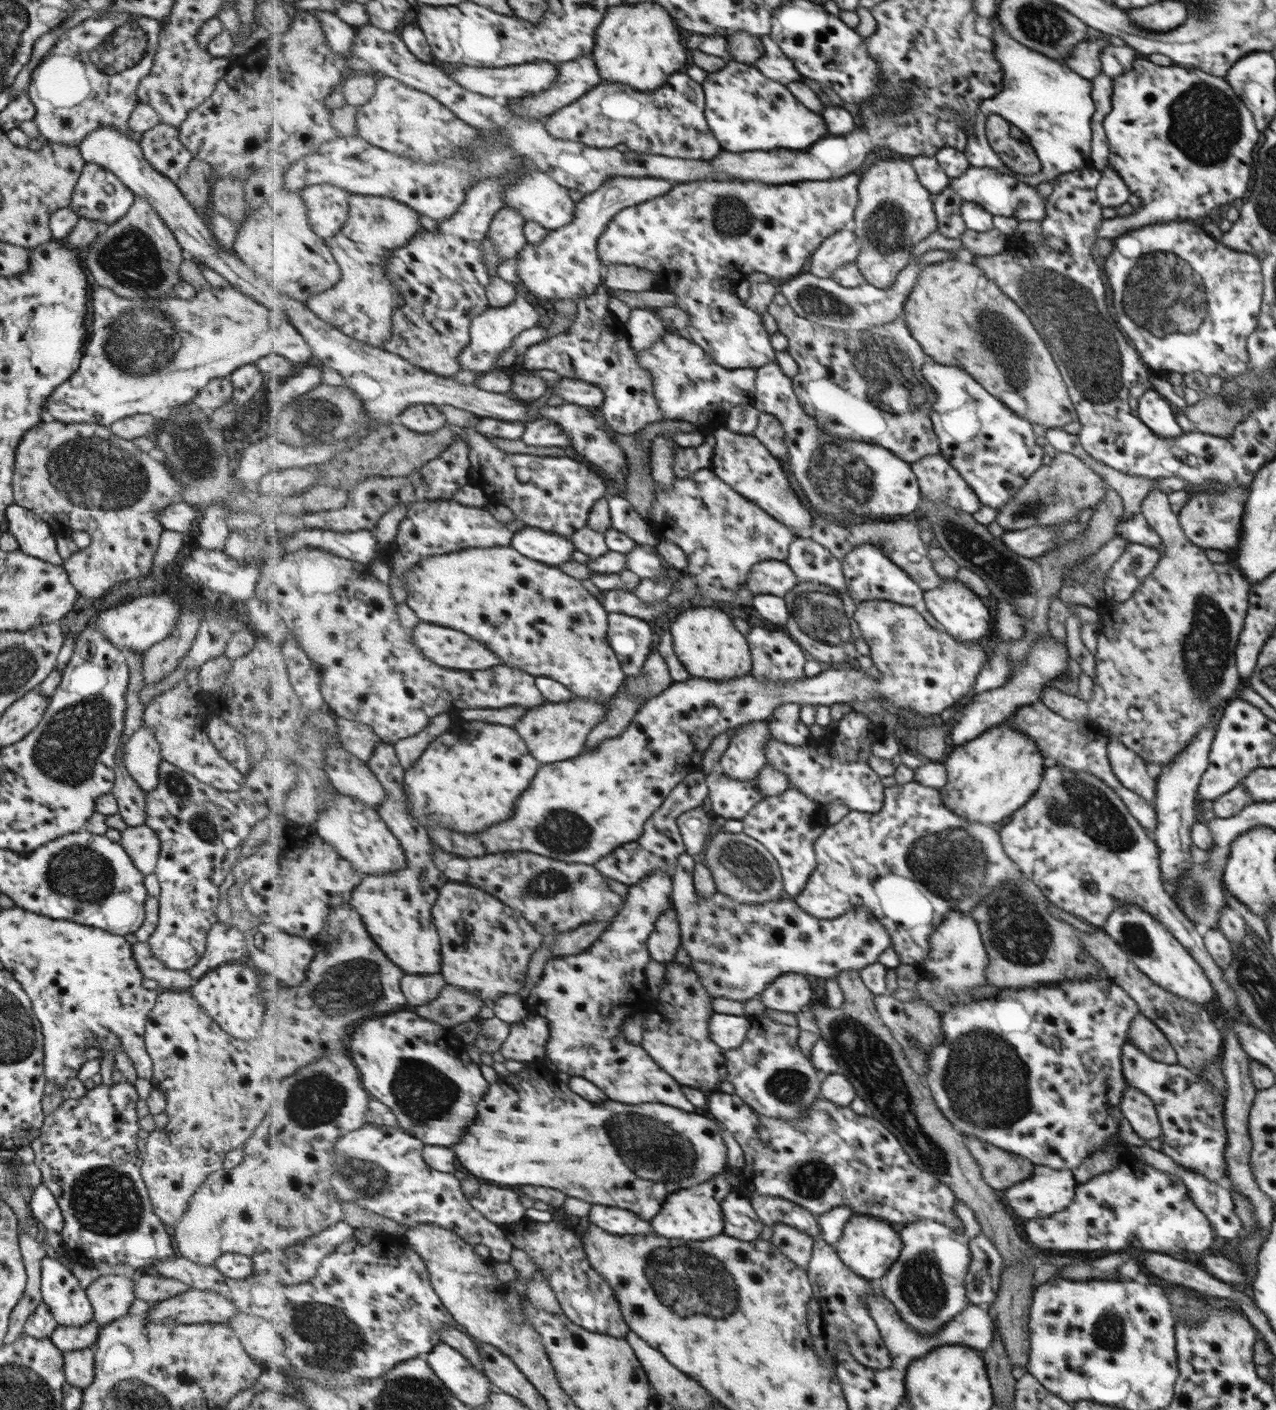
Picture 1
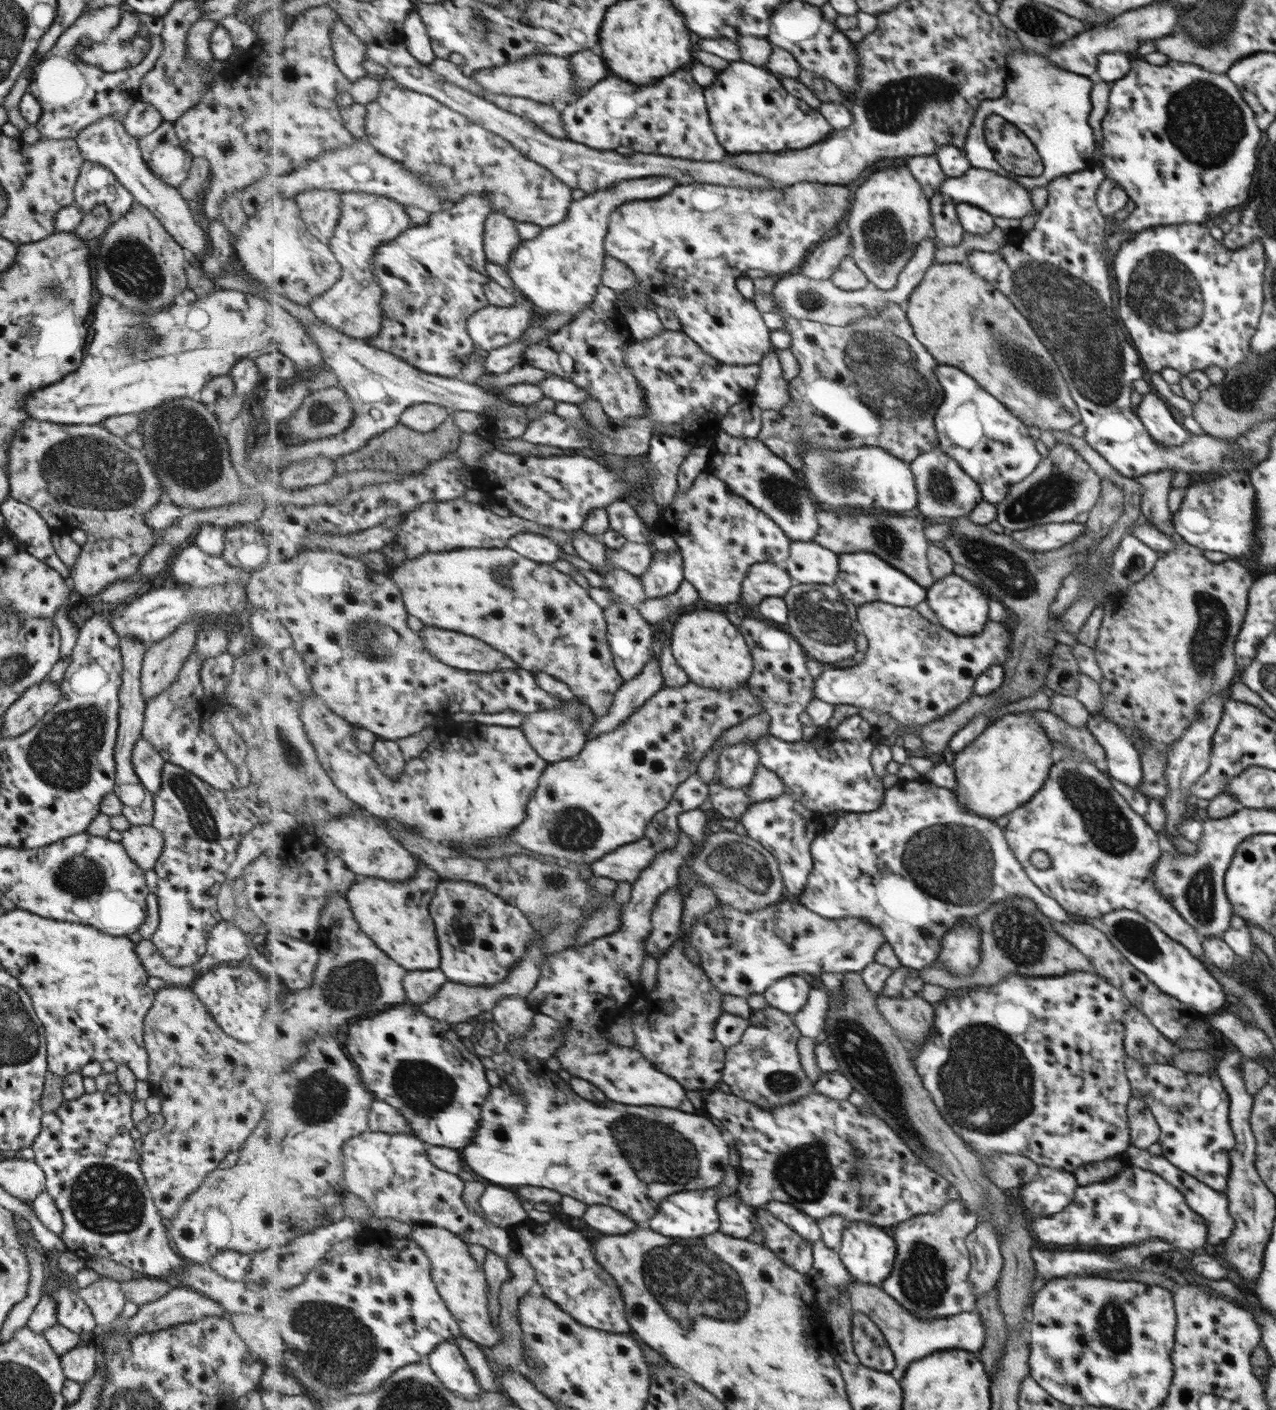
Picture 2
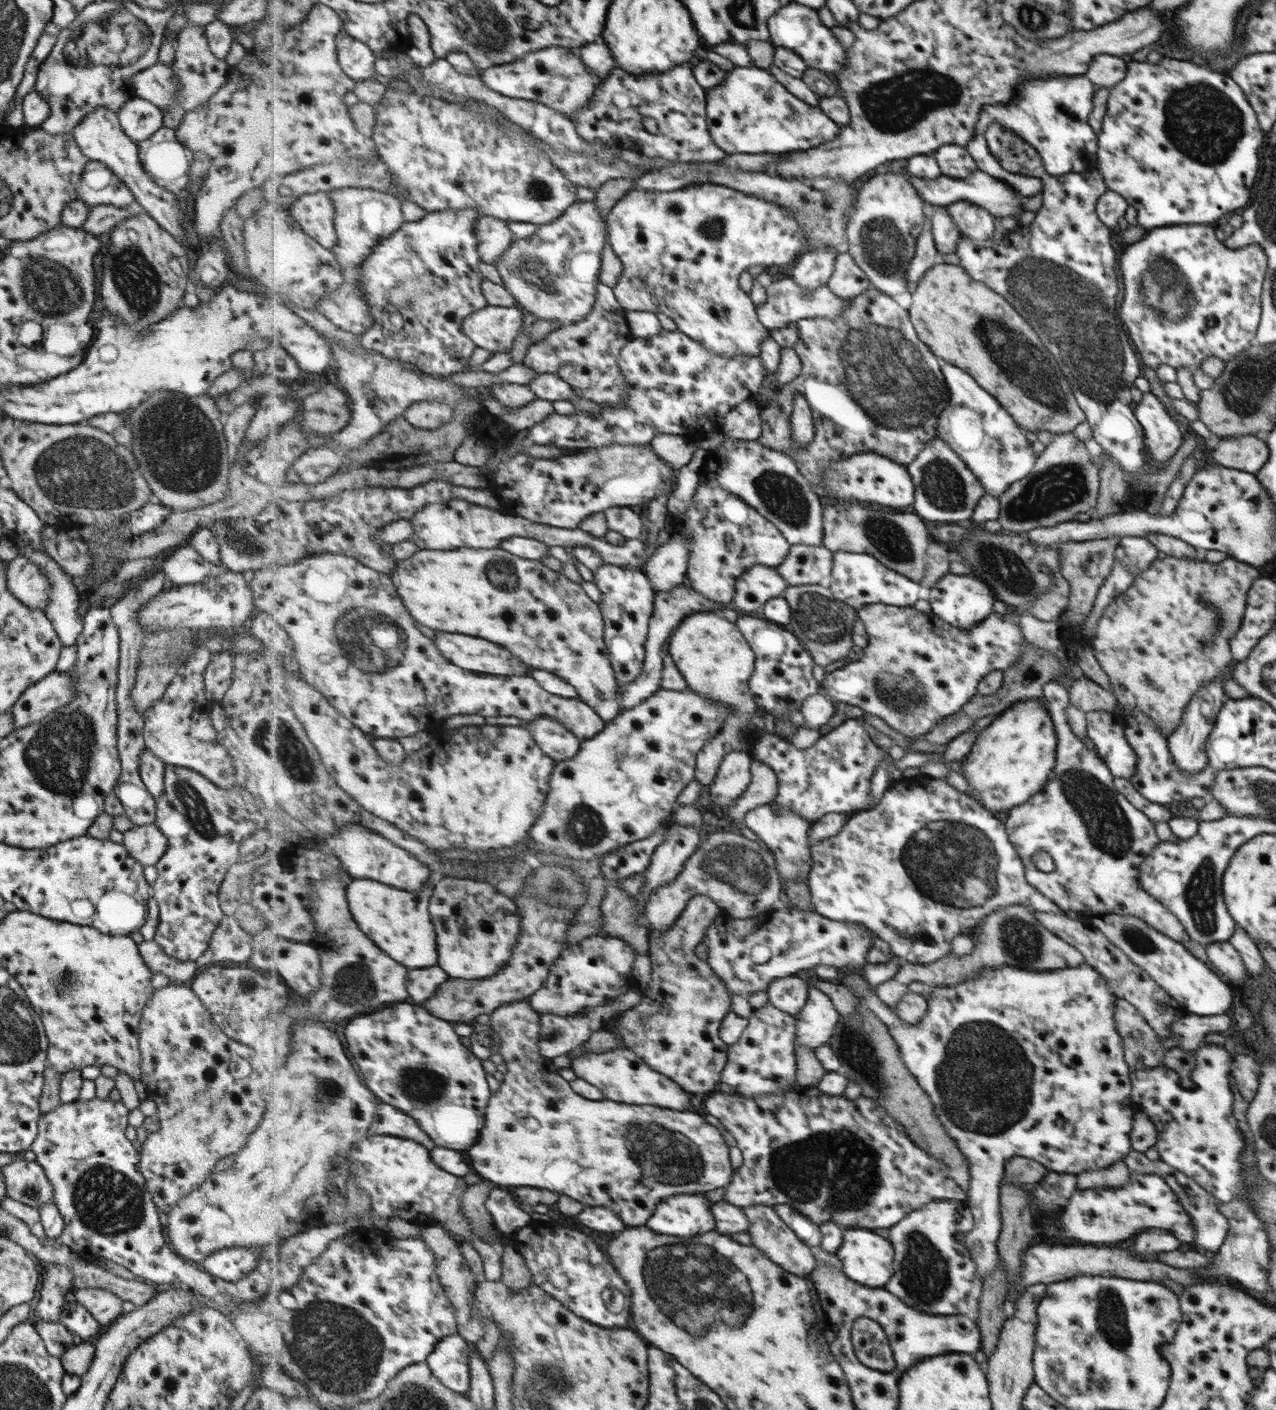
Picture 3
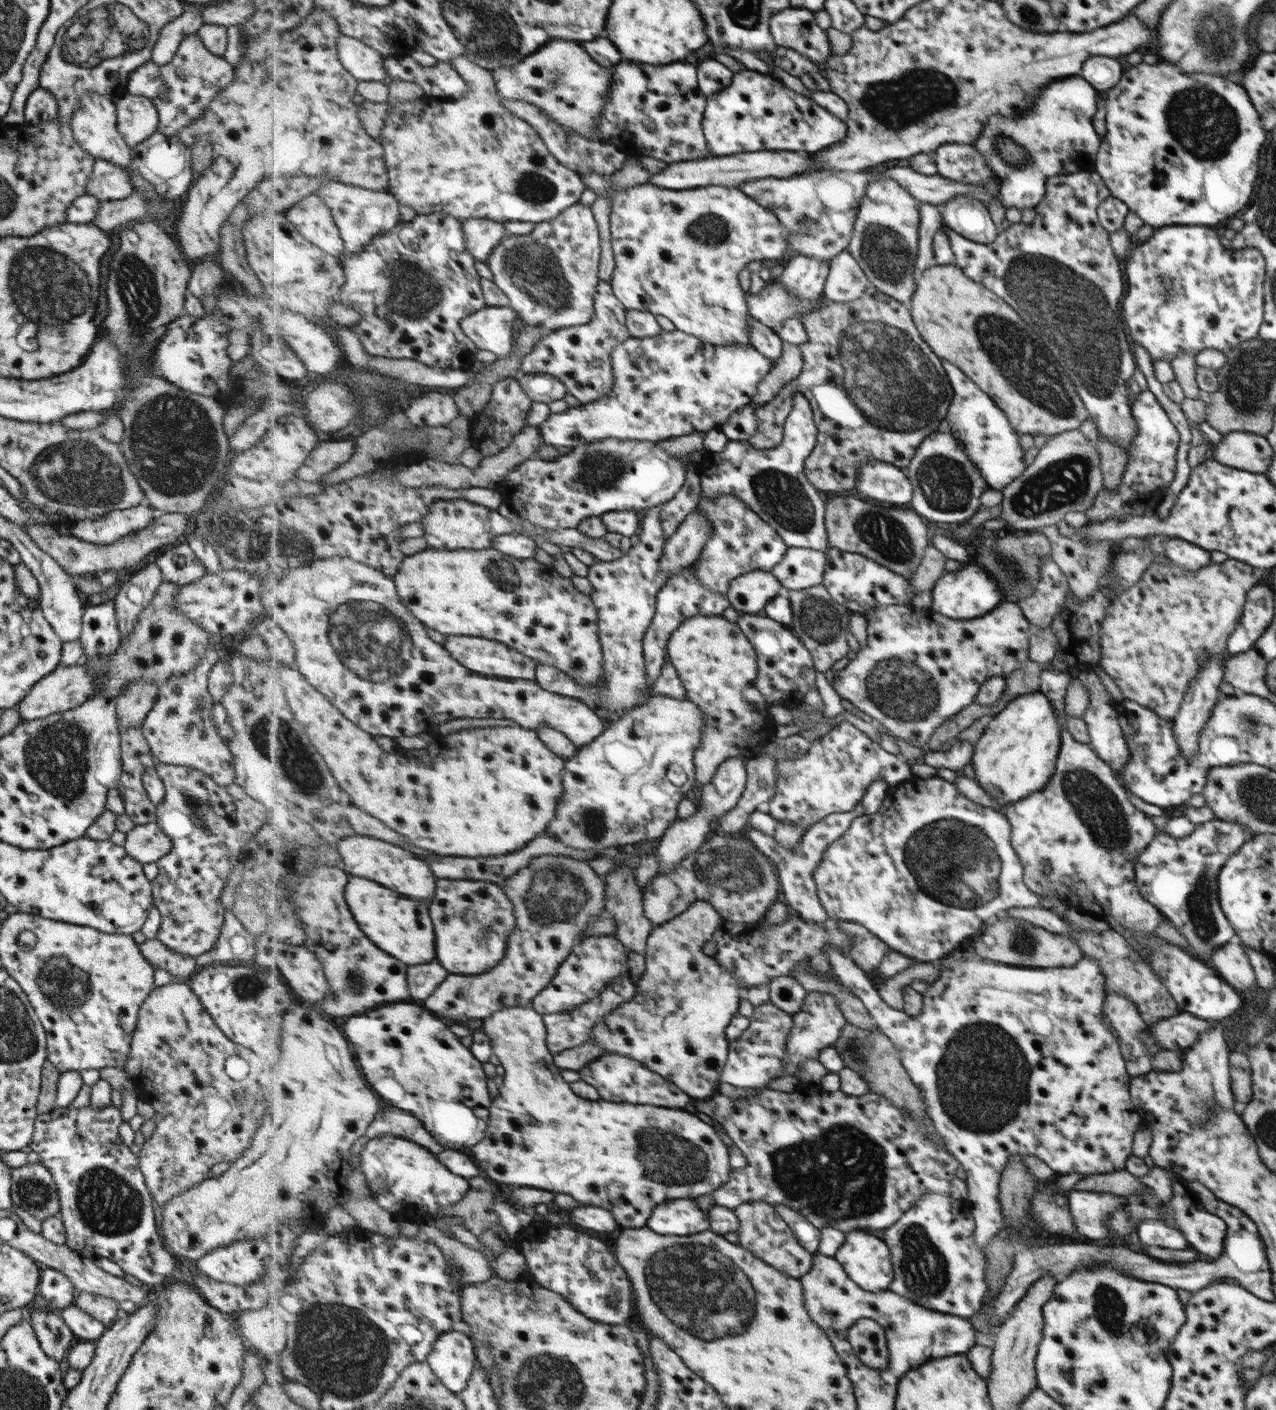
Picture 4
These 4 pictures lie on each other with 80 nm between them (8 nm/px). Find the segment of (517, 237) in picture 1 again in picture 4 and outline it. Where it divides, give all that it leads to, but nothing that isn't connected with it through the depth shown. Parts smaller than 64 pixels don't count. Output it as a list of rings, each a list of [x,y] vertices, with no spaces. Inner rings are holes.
[[[487,218],[464,221],[464,235],[467,250],[477,261],[487,263],[492,250],[506,238],[507,228],[504,223]]]

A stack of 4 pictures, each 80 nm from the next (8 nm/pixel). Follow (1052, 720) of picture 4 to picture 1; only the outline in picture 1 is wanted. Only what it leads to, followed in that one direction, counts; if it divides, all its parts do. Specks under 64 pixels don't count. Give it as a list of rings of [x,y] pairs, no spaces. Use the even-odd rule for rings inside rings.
[[[1003,722],[988,727],[964,745],[953,747],[943,764],[947,782],[943,788],[937,789],[943,803],[970,823],[994,827],[1032,799],[1047,765],[1033,739]]]

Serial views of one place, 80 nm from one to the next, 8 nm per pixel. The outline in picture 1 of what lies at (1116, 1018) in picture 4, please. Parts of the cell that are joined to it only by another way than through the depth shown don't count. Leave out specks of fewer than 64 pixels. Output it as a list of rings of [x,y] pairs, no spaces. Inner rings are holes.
[[[1137,1014],[1128,1030],[1127,1040],[1133,1041],[1135,1048],[1148,1054],[1153,1061],[1163,1061],[1164,1064],[1178,1064],[1175,1051],[1163,1034],[1143,1015]]]

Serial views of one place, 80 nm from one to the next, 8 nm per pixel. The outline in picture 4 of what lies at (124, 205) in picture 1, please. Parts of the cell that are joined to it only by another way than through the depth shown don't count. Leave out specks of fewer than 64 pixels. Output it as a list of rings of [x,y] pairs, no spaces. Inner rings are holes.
[[[94,159],[85,192],[99,202],[124,199],[133,189],[127,170],[103,159]]]

